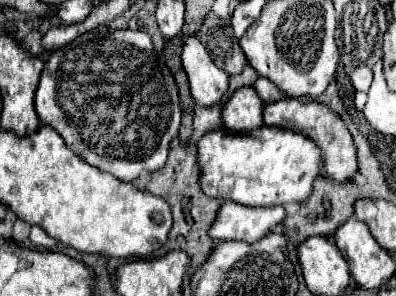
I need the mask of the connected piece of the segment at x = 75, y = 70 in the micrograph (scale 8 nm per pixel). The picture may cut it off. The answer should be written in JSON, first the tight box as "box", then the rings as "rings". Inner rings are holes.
{"box":[34,26,180,182],"rings":[[[106,26],[104,28],[96,28],[92,32],[86,32],[84,36],[78,36],[76,40],[72,40],[68,46],[64,48],[58,48],[52,52],[52,56],[48,58],[48,62],[44,64],[44,70],[42,70],[42,76],[40,76],[40,82],[38,82],[38,88],[36,88],[36,96],[34,96],[34,106],[36,106],[36,114],[40,118],[42,124],[48,124],[52,126],[66,142],[66,146],[76,154],[80,156],[84,162],[88,162],[90,166],[96,166],[112,176],[116,176],[118,180],[122,182],[132,182],[140,176],[142,170],[148,170],[148,172],[154,172],[154,170],[160,170],[164,168],[166,164],[166,158],[168,158],[168,148],[170,148],[170,140],[178,136],[178,126],[180,126],[180,102],[178,102],[178,88],[176,88],[176,82],[174,82],[174,76],[170,74],[170,70],[160,64],[156,52],[154,52],[154,46],[152,46],[152,40],[146,32],[134,32],[134,30],[108,30]]]}

